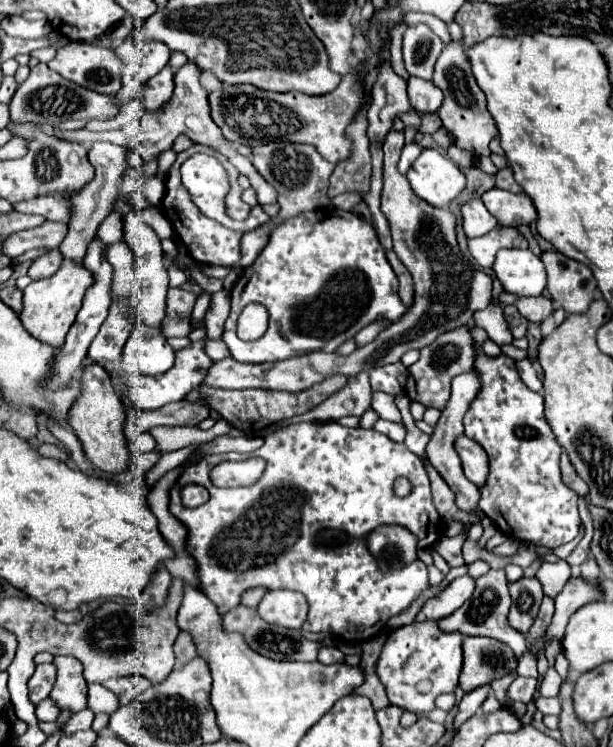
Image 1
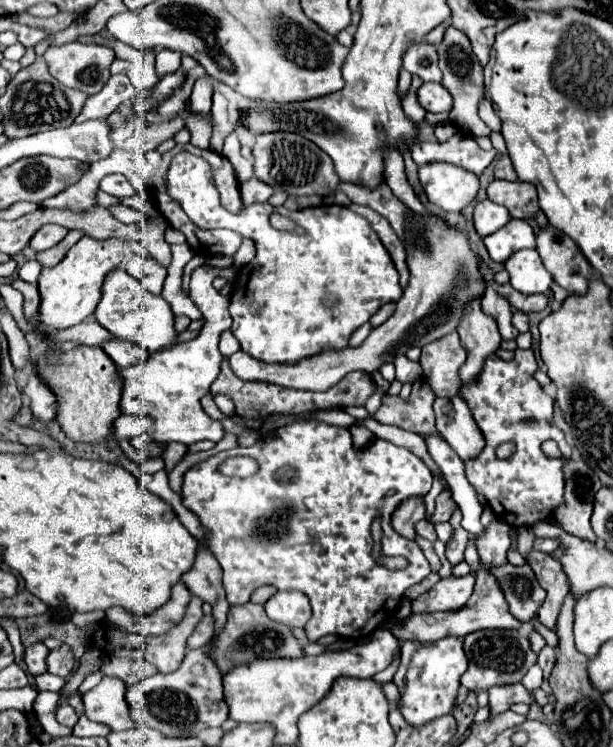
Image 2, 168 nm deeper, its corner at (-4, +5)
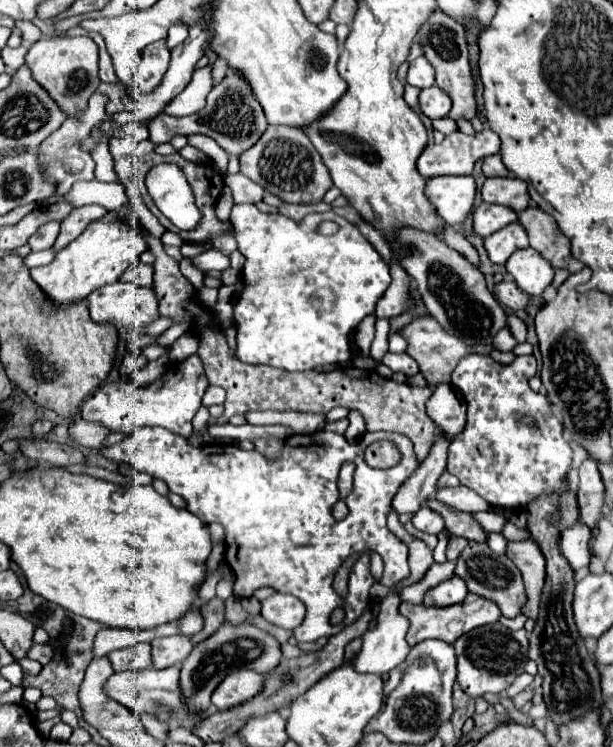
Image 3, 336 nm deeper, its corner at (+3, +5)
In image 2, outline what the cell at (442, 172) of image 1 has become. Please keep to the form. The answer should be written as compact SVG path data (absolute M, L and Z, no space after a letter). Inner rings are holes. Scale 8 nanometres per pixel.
M433 162L419 168L419 180L429 200L445 212L461 212L479 192L479 178L475 174Z

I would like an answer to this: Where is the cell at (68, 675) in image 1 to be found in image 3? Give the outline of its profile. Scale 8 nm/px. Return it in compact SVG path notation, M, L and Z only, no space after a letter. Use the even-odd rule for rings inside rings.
M34 644L34 646L30 648L28 658L36 660L36 662L40 662L40 664L44 666L44 664L50 662L50 658L52 658L52 646L50 646L50 644Z

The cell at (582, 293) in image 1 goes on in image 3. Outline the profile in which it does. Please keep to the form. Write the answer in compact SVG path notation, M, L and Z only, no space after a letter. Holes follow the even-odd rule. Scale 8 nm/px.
M526 208L520 214L520 224L528 232L530 246L542 254L556 270L568 268L568 260L572 258L570 240L560 232L554 218L540 208Z

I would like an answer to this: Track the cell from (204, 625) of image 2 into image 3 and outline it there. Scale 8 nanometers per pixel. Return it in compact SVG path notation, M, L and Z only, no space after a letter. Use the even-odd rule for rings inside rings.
M212 598L208 604L202 606L200 614L204 618L204 628L198 634L194 634L194 638L190 638L192 644L198 644L208 636L212 636L218 630L218 626L224 622L224 600Z

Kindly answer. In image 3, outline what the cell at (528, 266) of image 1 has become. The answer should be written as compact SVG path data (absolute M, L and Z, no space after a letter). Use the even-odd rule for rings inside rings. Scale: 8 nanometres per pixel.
M524 248L514 252L506 262L508 274L514 278L520 290L530 296L538 296L554 278L554 268L550 262L540 258L540 254L532 248Z

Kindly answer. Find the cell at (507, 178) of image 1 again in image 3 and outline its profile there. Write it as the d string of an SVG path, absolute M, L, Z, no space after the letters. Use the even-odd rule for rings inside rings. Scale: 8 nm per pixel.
M494 154L494 156L484 158L484 162L482 162L482 172L484 172L488 178L490 178L490 176L508 176L508 170L506 170L506 166L502 164L500 154Z

